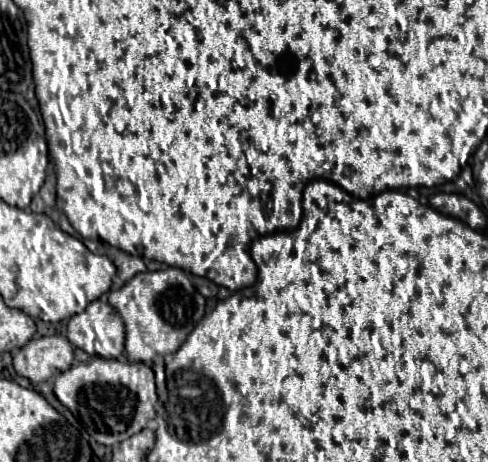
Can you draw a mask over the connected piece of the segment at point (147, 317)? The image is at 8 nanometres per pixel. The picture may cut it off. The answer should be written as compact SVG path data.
M180 268L140 272L120 290L110 292L108 302L120 312L126 324L126 350L130 362L152 362L158 354L174 354L204 316L206 306L204 296L192 286L192 280L188 280L186 272Z

